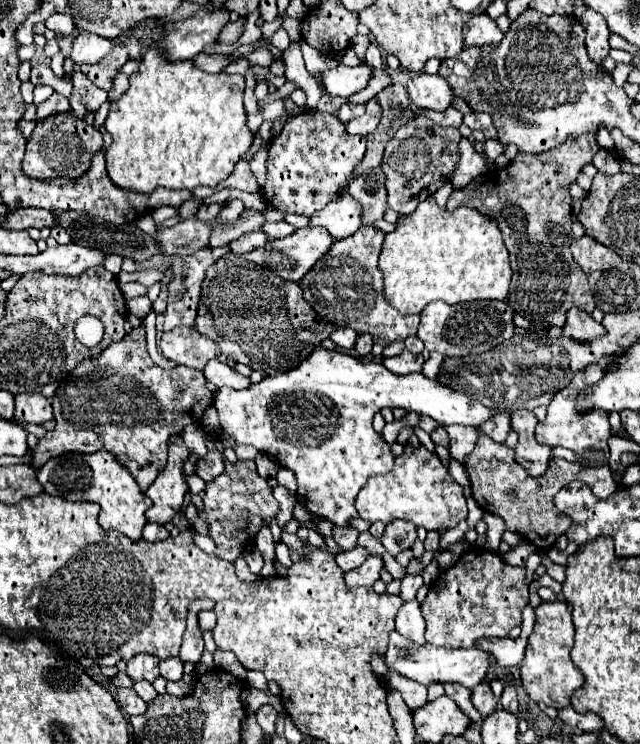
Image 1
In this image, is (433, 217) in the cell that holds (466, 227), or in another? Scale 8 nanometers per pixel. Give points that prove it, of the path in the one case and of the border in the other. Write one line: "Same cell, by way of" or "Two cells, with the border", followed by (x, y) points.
Same cell, by way of (449, 221)

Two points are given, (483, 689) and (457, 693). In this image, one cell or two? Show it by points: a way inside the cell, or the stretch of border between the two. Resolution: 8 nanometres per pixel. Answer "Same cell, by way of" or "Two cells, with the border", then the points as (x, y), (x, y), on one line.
Two cells, with the border (471, 691), (472, 704), (476, 707), (476, 710), (480, 712), (483, 719)

